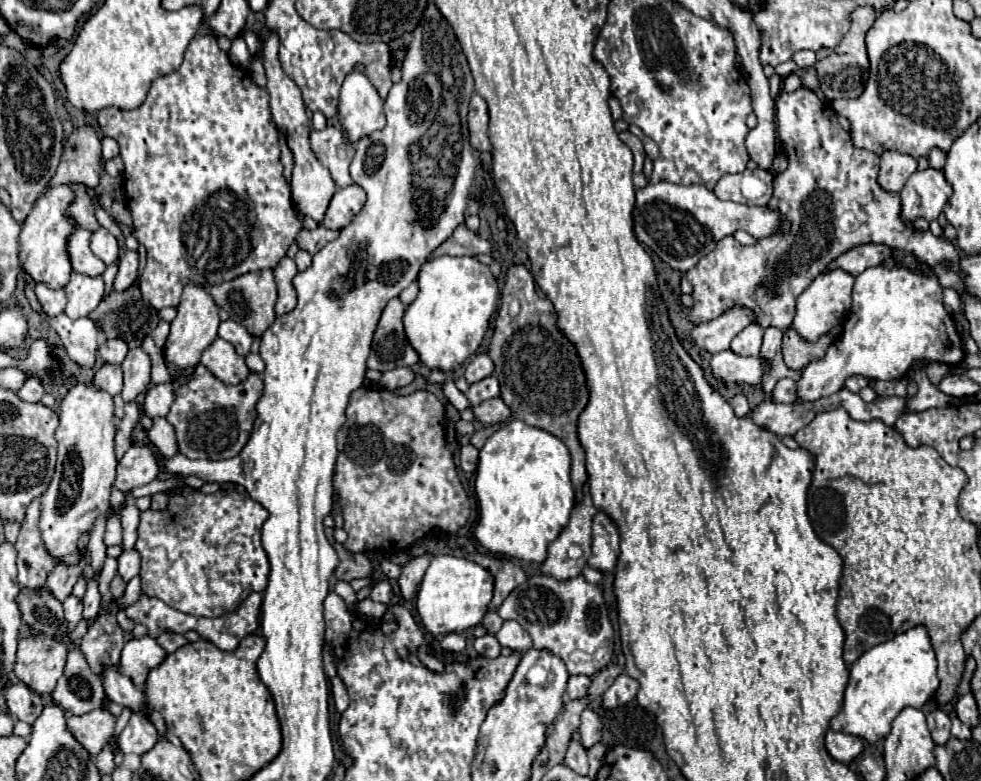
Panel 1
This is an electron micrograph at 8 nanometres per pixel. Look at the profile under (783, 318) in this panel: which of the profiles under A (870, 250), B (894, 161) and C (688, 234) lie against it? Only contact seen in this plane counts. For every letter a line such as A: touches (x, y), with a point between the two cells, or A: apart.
A: touches (860, 245)
B: touches (878, 180)
C: touches (781, 223)

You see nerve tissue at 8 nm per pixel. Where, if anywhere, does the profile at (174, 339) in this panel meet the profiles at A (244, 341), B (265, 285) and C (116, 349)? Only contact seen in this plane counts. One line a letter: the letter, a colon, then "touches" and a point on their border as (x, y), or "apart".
A: touches (218, 328)
B: touches (212, 296)
C: apart

